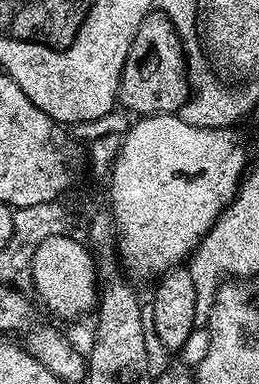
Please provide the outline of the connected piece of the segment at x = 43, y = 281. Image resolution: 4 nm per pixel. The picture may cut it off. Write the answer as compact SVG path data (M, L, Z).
M67 233L49 236L47 240L38 245L33 253L31 262L31 282L34 294L39 294L39 299L55 315L60 315L63 319L75 319L78 315L90 316L97 307L97 279L95 283L95 259L86 246L82 247L75 239L70 239Z

